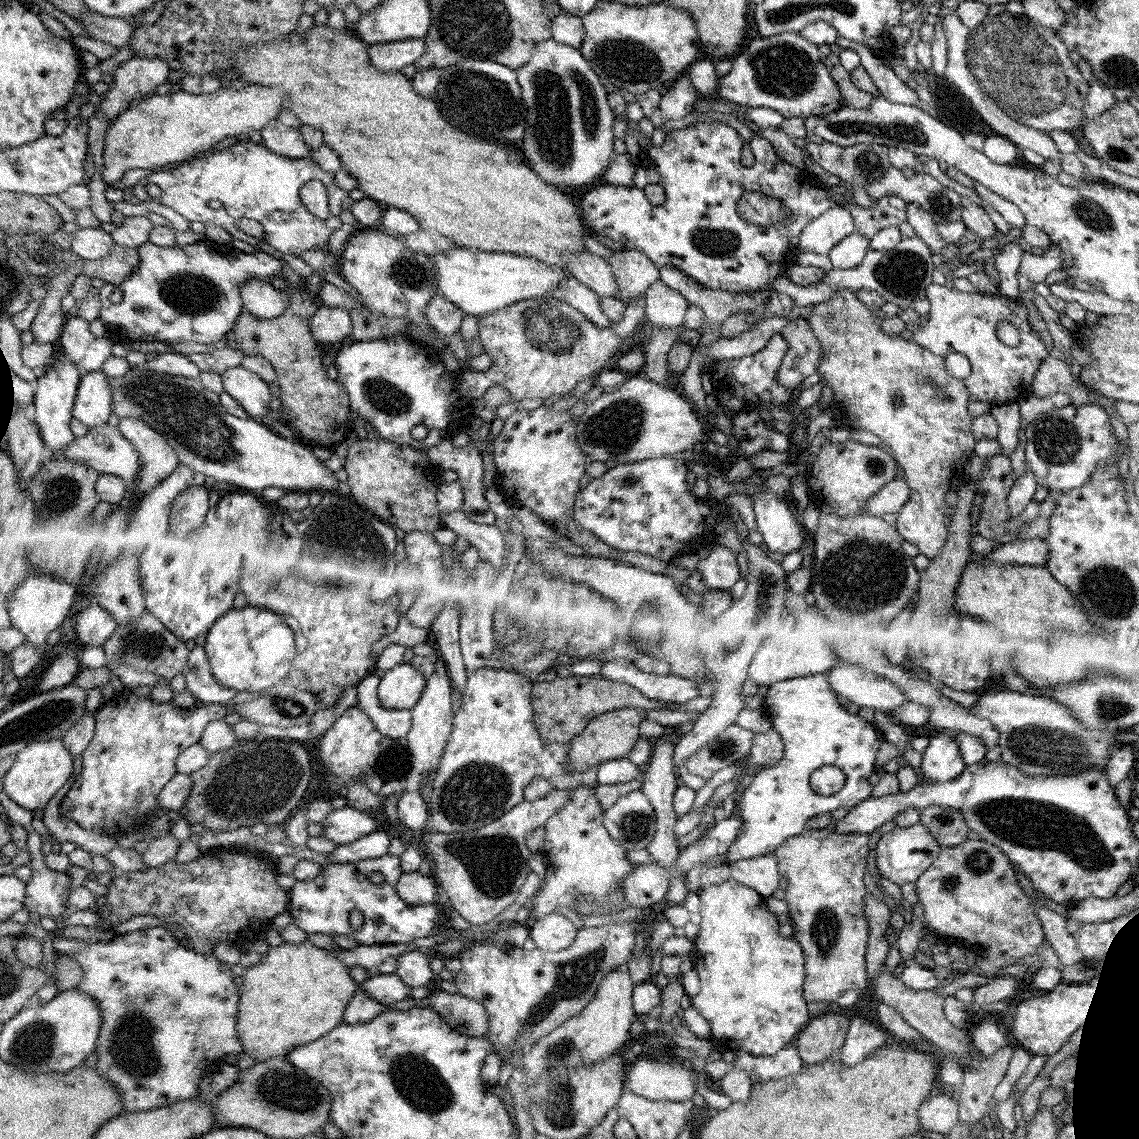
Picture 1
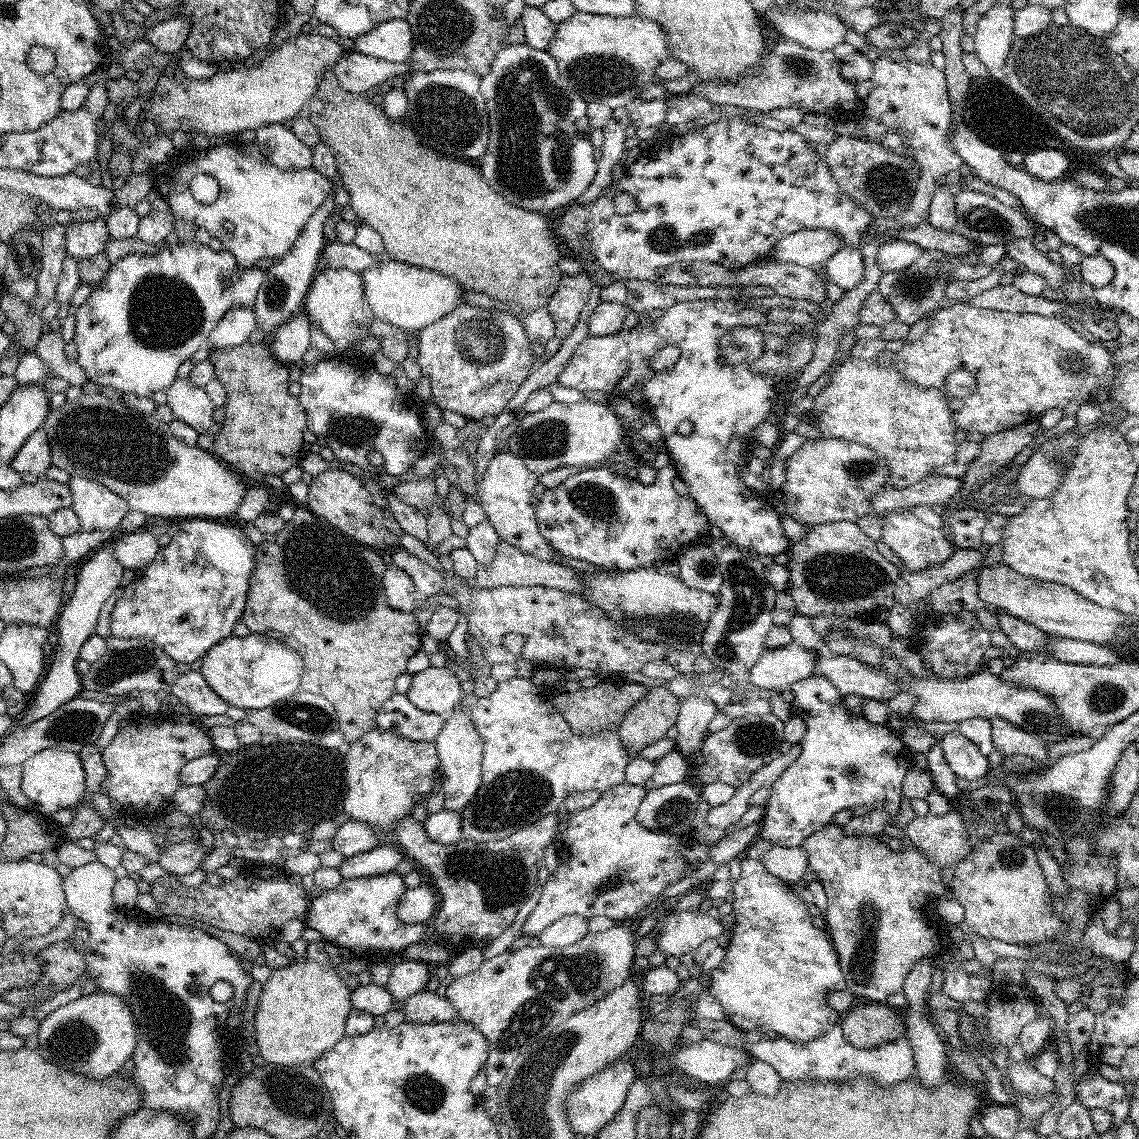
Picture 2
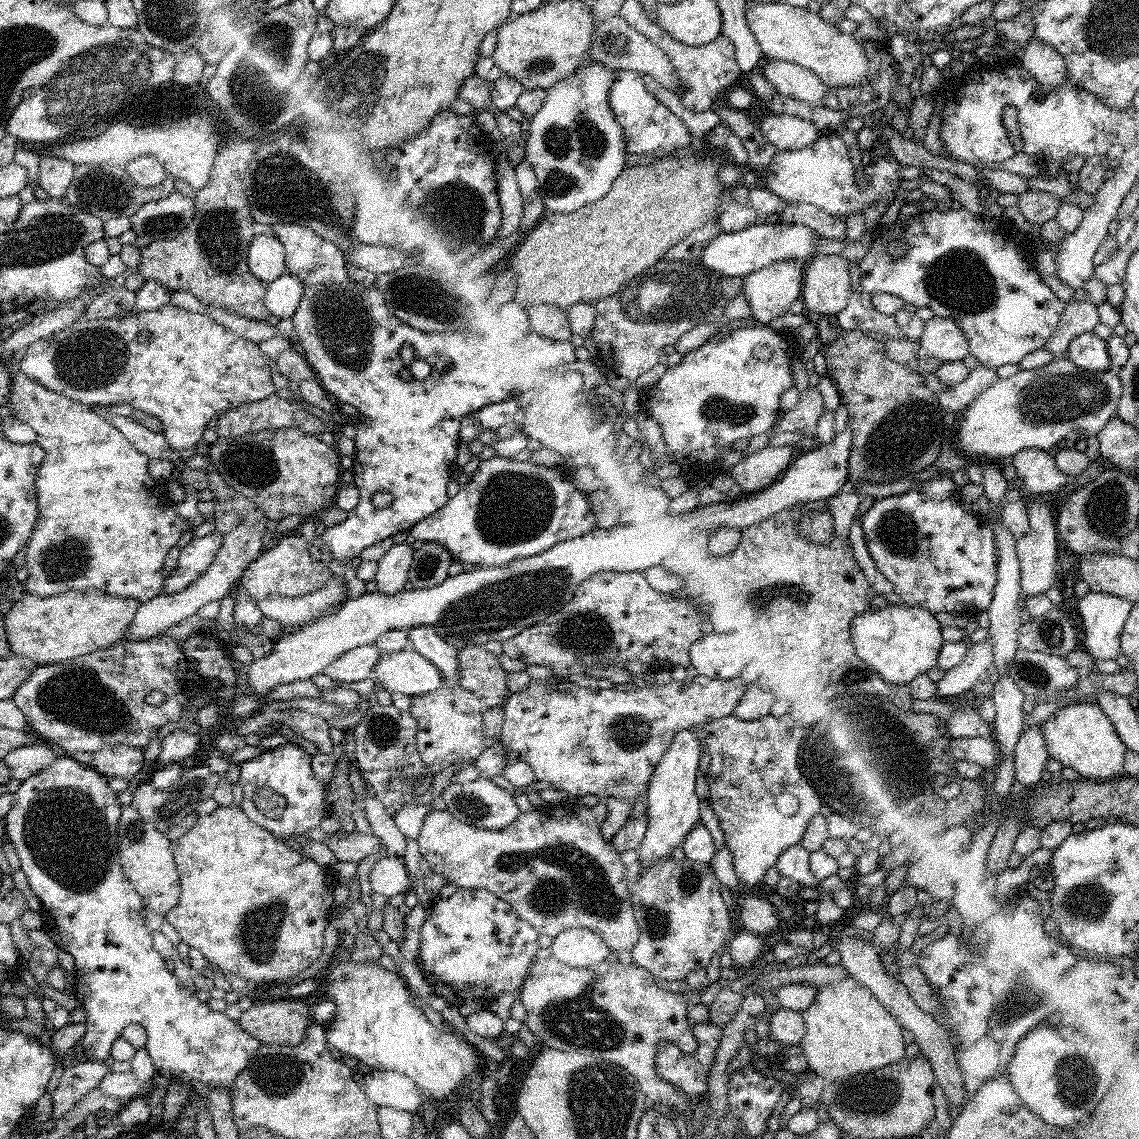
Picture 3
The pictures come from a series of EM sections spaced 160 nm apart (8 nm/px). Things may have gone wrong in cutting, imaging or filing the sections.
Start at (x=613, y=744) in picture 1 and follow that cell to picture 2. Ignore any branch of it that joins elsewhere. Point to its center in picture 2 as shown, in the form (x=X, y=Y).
(x=647, y=721)

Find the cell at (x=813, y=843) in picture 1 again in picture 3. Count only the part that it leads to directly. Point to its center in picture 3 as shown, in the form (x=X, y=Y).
(x=253, y=906)

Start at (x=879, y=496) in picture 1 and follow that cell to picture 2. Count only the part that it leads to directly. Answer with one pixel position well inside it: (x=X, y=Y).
(x=936, y=490)

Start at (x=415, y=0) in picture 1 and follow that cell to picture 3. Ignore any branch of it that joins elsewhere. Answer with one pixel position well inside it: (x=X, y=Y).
(x=697, y=21)

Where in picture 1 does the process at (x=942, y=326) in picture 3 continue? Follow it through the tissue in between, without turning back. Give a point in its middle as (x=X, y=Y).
(x=250, y=392)

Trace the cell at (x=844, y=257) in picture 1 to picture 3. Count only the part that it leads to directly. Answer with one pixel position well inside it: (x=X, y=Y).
(x=284, y=296)

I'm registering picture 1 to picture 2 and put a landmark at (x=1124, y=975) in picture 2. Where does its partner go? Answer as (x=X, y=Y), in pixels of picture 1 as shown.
(x=1065, y=961)

